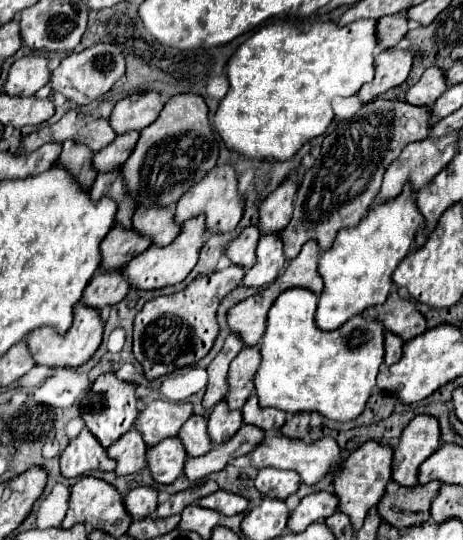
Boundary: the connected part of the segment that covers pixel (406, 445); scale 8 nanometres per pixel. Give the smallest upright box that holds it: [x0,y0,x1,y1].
[393,415,441,487]

